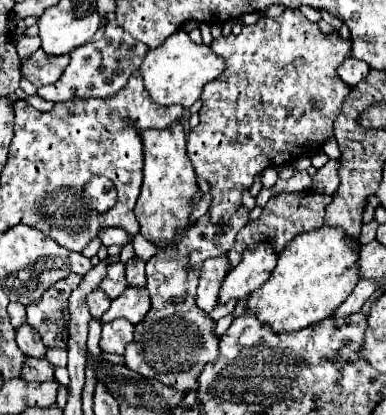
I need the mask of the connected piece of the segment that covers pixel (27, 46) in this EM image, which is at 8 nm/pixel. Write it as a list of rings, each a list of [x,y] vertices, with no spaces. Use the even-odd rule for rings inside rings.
[[[20,35],[20,37],[16,37],[16,49],[18,49],[20,61],[24,63],[36,49],[40,49],[40,39],[38,37],[28,37],[28,35]]]

